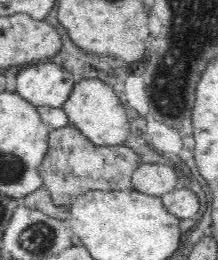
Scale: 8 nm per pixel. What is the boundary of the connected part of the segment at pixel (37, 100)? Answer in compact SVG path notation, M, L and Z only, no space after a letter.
M53 62L25 66L16 77L16 94L37 105L61 108L72 89L74 76Z

